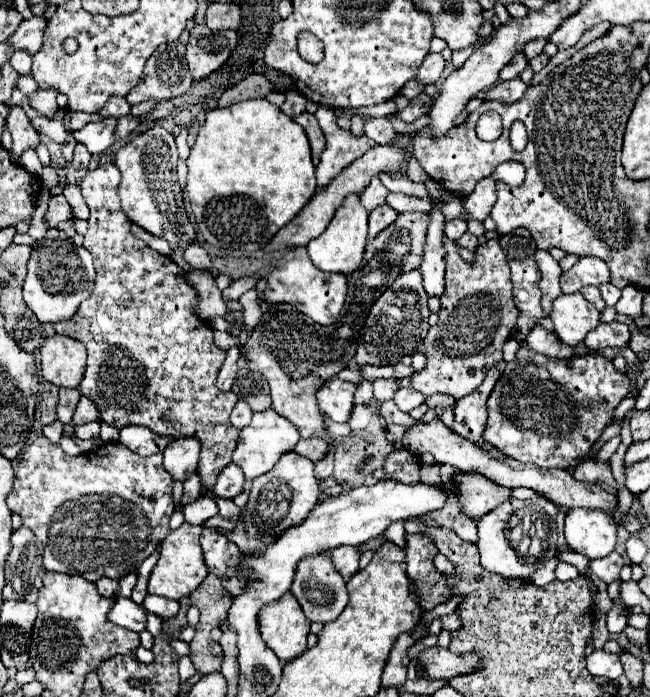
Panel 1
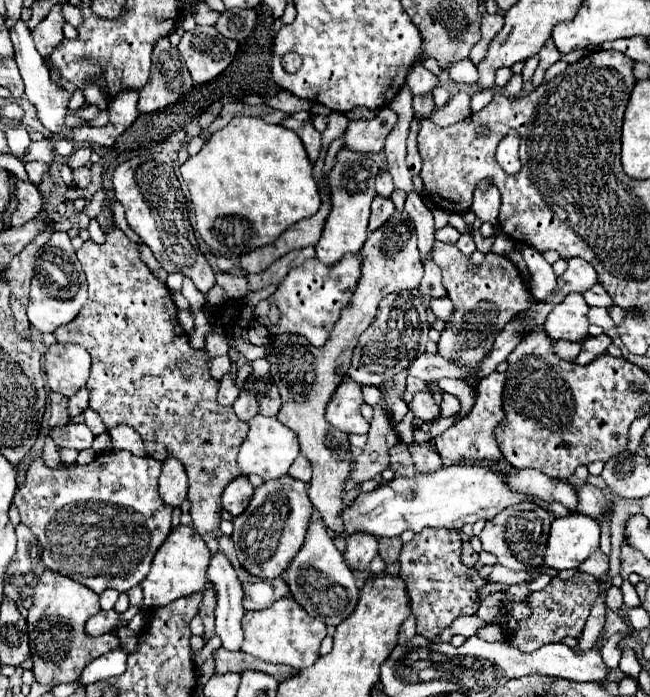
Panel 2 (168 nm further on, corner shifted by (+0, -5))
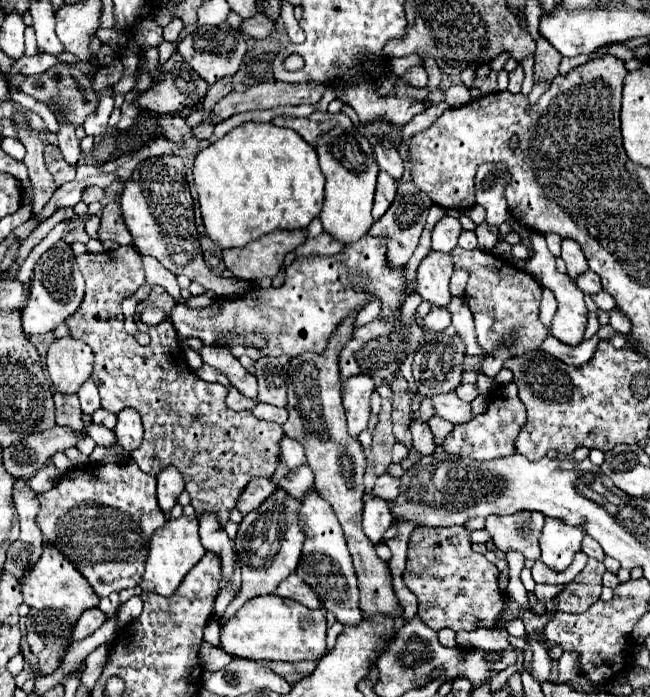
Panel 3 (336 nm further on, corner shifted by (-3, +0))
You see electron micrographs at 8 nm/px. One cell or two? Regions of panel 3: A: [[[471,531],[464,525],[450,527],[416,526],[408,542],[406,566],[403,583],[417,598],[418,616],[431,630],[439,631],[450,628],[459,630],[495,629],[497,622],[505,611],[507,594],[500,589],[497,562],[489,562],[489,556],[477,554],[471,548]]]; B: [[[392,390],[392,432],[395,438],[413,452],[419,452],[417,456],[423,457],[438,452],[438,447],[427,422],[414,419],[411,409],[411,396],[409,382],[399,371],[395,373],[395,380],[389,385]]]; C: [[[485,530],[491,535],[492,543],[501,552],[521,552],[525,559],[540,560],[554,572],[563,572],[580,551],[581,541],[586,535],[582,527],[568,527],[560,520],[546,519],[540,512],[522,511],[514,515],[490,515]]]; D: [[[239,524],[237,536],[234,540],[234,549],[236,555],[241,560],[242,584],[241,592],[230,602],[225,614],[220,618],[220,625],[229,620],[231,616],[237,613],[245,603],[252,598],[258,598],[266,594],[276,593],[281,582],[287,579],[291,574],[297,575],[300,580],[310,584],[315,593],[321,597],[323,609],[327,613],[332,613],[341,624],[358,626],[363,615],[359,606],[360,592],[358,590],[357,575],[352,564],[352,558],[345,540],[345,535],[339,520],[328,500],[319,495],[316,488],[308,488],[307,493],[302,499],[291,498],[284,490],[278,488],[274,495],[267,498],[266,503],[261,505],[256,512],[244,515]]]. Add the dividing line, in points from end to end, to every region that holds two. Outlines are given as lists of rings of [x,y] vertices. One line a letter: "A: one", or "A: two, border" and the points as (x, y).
A: one
B: two, border (413, 418), (408, 425), (412, 449)
C: two, border (546, 519), (538, 535), (540, 559)
D: two, border (301, 499), (297, 516), (299, 530), (303, 535), (303, 543), (294, 573)

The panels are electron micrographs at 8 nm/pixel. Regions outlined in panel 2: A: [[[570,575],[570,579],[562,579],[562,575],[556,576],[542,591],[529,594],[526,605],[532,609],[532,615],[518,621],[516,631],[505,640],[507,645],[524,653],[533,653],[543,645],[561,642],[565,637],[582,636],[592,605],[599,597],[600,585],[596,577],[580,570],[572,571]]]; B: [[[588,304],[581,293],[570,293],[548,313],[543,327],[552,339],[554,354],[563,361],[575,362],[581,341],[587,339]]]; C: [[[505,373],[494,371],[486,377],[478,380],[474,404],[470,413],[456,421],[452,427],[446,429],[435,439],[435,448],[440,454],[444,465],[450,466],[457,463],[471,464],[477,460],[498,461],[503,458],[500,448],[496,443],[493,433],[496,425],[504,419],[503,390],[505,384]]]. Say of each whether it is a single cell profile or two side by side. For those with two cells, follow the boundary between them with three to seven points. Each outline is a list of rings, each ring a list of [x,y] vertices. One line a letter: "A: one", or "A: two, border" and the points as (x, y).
A: one
B: two, border (551, 338), (567, 339), (579, 343)
C: one

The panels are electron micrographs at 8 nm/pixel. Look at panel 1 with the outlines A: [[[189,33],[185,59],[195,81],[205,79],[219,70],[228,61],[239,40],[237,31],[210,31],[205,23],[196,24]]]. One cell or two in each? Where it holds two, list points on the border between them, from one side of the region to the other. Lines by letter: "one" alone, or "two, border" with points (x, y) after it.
A: one

